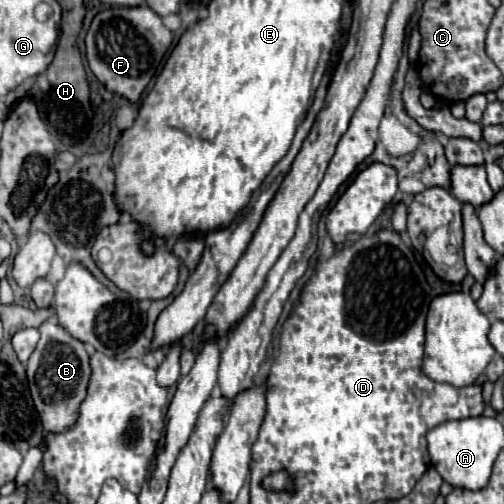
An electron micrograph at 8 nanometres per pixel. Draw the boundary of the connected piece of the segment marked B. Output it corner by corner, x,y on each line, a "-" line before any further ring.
44,322
40,328
40,342
26,364
28,386
34,406
40,414
46,432
66,432
76,418
82,400
86,398
86,388
90,382
90,356
86,346
72,338
62,326

